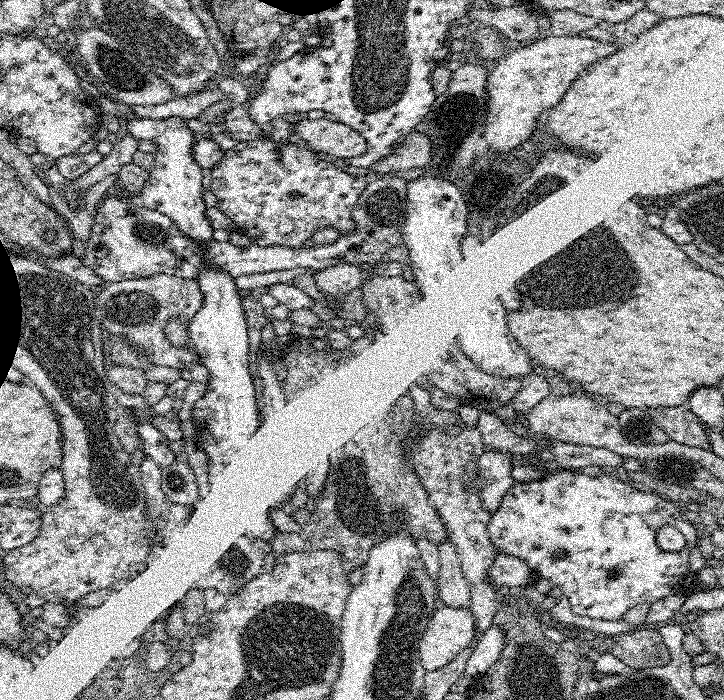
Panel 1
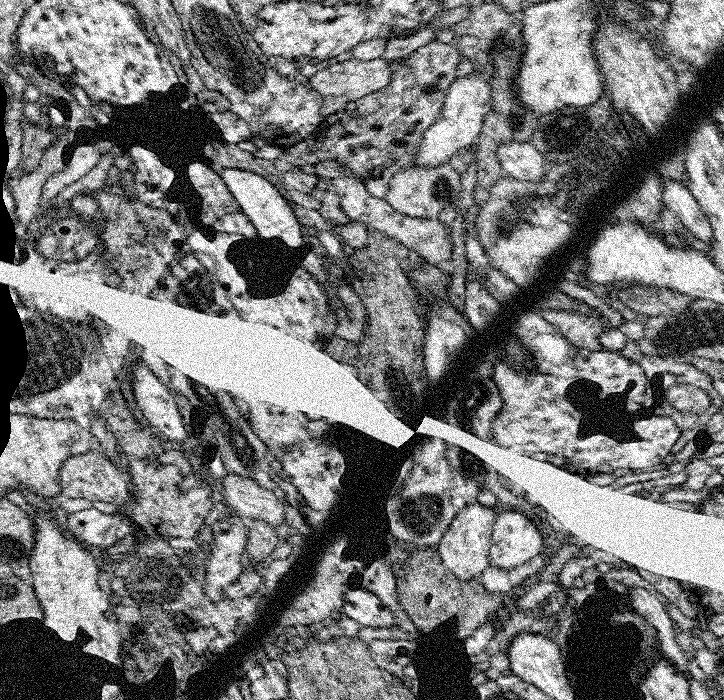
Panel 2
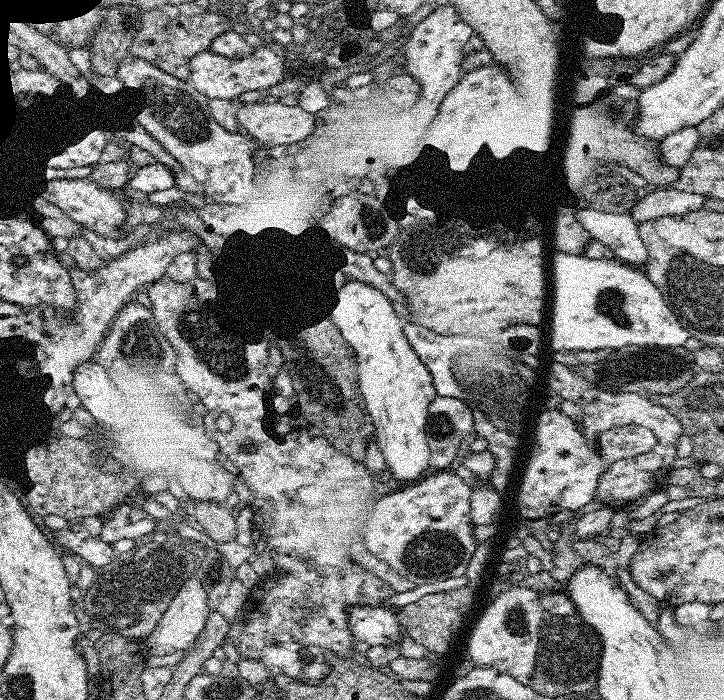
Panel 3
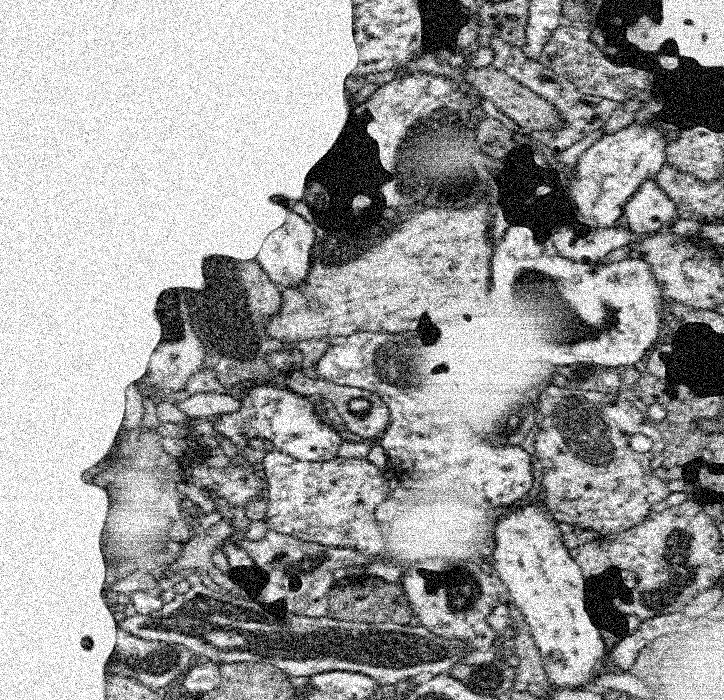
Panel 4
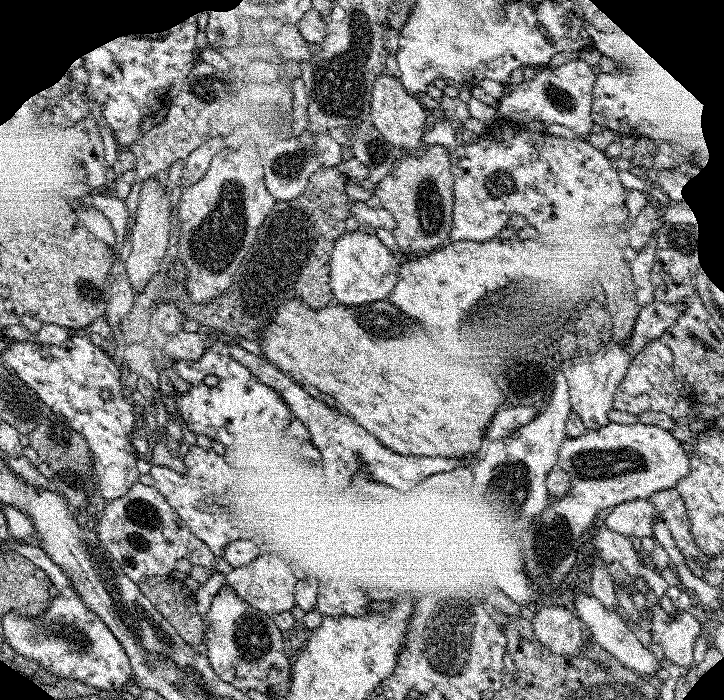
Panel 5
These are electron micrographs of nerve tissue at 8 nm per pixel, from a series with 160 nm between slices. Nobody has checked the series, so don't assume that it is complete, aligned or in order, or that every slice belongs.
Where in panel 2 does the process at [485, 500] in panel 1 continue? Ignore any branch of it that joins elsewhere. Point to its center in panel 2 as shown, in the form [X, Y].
[477, 399]

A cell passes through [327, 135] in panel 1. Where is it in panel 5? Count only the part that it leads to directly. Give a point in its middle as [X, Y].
[400, 118]

